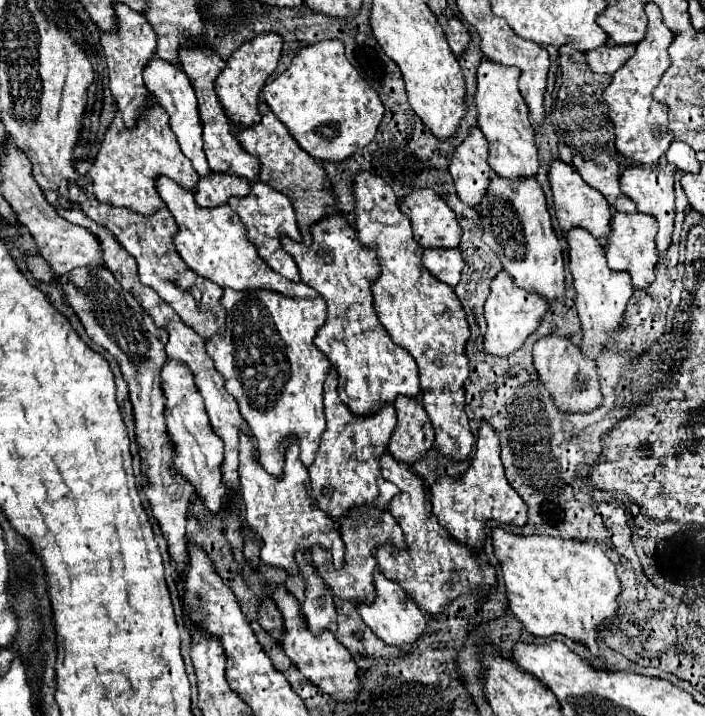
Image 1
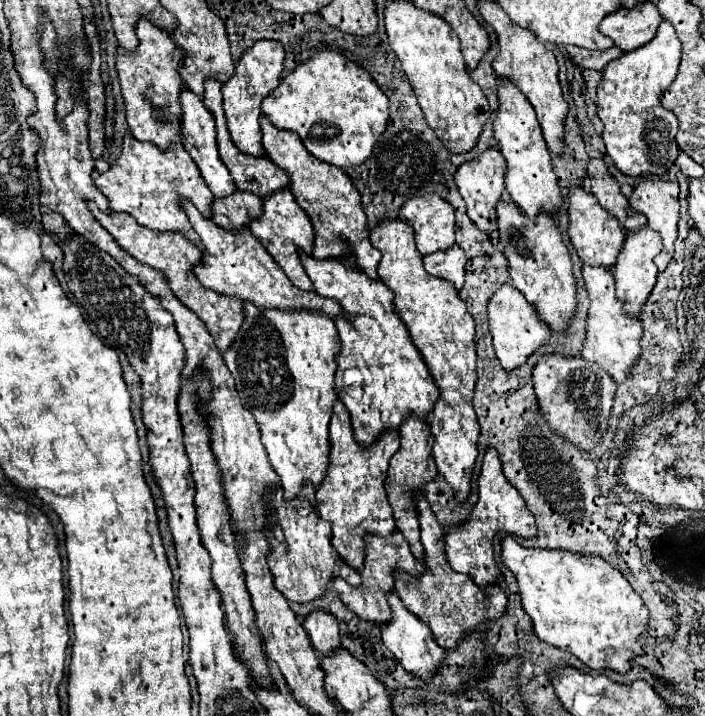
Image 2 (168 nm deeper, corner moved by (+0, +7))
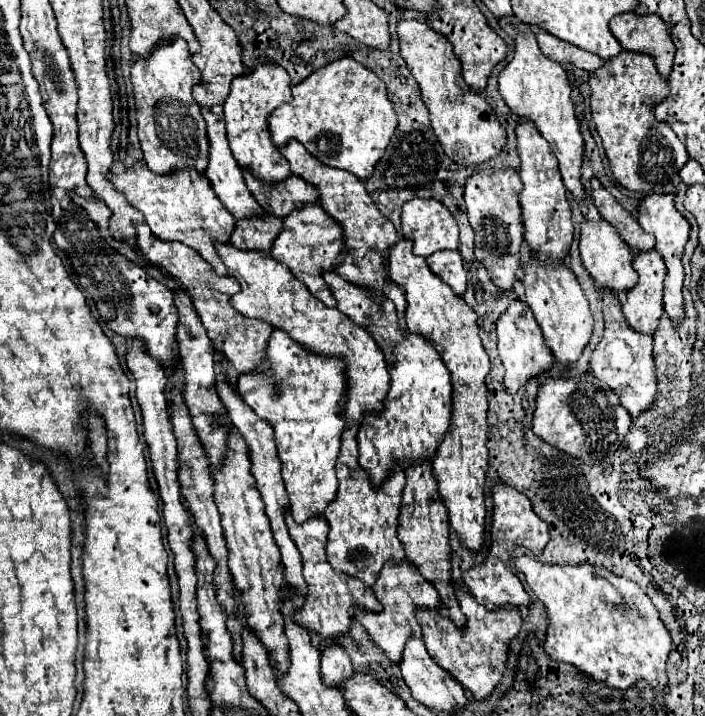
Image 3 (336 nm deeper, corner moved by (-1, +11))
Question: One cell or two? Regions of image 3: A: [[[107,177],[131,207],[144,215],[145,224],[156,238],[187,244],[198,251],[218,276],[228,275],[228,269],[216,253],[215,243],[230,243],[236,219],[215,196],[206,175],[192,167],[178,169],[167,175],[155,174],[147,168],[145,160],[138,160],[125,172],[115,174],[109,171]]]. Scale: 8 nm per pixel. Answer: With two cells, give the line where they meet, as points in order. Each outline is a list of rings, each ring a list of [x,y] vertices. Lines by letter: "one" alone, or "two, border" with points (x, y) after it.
A: one

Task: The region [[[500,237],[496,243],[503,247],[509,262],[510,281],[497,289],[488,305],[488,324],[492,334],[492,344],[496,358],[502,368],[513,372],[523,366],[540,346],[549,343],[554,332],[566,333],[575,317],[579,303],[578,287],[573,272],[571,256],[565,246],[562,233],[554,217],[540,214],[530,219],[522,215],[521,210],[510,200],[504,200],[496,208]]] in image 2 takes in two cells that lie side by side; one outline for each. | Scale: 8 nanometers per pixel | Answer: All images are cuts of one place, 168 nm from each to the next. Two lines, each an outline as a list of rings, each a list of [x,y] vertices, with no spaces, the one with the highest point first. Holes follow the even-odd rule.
[[[504,200],[496,208],[500,237],[496,243],[503,247],[509,262],[510,283],[533,304],[538,319],[552,333],[566,333],[575,317],[579,303],[578,287],[573,272],[571,256],[565,246],[562,233],[554,217],[540,214],[530,219],[510,200]]]
[[[510,282],[497,289],[490,299],[487,312],[494,352],[501,367],[507,372],[513,372],[523,366],[531,354],[553,338],[552,330],[538,319],[533,304],[530,304],[517,288],[511,286]]]

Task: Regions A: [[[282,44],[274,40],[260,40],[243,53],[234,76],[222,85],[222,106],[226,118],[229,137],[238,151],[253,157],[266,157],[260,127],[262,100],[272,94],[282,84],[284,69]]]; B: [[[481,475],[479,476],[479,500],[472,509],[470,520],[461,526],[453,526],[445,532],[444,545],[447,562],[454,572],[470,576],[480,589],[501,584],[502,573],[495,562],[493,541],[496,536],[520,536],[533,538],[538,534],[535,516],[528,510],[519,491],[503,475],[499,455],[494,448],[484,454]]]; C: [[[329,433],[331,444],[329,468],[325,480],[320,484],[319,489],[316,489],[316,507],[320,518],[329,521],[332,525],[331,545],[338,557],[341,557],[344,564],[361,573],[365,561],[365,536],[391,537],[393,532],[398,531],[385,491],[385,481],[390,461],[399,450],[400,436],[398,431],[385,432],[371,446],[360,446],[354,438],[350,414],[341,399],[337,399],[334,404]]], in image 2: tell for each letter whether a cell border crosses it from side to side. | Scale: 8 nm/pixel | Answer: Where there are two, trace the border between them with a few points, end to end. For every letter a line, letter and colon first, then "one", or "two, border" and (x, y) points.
A: one
B: one
C: one

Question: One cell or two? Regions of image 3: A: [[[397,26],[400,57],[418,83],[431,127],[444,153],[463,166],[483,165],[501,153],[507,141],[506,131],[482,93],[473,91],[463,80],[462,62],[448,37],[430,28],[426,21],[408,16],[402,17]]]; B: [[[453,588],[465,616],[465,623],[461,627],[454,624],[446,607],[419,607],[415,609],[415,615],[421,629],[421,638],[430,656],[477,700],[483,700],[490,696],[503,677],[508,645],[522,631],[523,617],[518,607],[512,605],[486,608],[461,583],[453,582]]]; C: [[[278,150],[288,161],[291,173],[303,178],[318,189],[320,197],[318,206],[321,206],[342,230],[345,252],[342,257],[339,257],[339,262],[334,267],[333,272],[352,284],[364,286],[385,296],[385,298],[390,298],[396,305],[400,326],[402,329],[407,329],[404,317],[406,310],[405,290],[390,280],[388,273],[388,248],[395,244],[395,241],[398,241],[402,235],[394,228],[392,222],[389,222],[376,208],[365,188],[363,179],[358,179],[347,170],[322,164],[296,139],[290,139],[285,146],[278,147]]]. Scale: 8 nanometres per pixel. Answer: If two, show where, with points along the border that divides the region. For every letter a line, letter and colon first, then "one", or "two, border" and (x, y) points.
A: one
B: one
C: one

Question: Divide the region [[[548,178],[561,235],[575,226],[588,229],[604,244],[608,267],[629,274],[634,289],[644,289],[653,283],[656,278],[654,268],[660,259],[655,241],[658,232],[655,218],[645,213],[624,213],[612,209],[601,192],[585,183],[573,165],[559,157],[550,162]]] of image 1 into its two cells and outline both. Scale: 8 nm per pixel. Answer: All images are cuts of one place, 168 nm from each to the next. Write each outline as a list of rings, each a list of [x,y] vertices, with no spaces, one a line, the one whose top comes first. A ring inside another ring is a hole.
[[[559,157],[550,162],[548,178],[551,184],[550,192],[554,202],[553,208],[557,214],[561,235],[571,227],[578,226],[588,229],[600,242],[606,242],[613,209],[607,199],[603,197],[603,194],[585,183],[573,165],[562,161]]]
[[[613,209],[609,227],[606,242],[603,243],[608,267],[613,271],[625,271],[629,274],[634,289],[649,286],[656,278],[654,268],[660,259],[655,241],[658,232],[655,218],[645,213],[624,213]]]

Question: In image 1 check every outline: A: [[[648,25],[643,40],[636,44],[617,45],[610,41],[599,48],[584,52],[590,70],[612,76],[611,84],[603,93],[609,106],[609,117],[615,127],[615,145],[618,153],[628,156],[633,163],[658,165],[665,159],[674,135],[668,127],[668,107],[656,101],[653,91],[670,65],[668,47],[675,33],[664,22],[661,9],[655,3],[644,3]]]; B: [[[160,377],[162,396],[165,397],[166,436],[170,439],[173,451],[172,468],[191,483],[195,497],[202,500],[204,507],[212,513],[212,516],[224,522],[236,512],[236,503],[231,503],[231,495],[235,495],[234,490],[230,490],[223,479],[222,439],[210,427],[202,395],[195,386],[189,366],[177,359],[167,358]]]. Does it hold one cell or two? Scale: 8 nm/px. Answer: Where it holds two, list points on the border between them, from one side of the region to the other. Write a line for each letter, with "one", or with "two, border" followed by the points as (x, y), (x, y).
A: two, border (636, 44), (634, 52), (630, 57), (611, 75)
B: one

